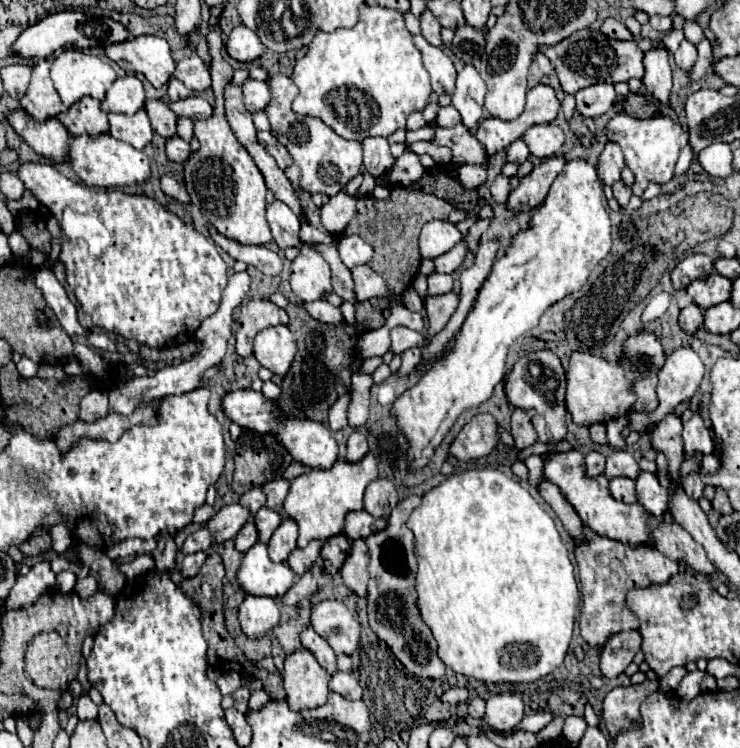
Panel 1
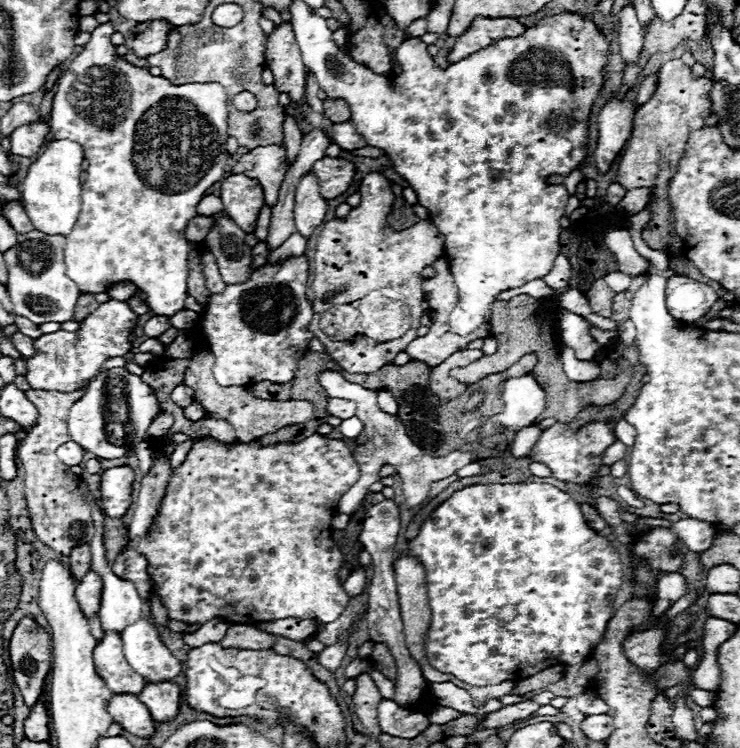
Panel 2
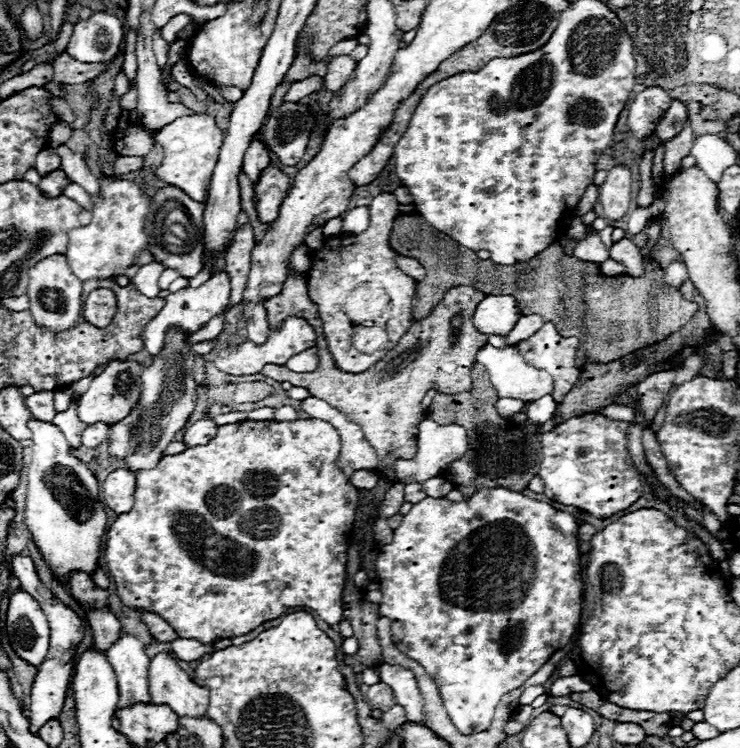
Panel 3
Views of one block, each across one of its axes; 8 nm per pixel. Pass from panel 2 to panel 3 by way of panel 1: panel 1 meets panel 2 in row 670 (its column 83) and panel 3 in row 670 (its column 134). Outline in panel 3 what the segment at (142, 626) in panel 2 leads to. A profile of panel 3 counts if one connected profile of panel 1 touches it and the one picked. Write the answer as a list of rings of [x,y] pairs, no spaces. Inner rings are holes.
[[[170,654],[152,658],[148,668],[148,688],[154,704],[166,704],[178,716],[202,718],[208,710],[208,690],[194,684]]]

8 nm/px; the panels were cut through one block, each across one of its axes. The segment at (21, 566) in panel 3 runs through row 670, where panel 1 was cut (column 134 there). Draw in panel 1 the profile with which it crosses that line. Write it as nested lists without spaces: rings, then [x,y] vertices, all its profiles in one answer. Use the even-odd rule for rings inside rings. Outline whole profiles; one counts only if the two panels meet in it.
[[[136,36],[110,44],[106,46],[106,56],[126,72],[144,74],[154,88],[164,86],[176,68],[170,46],[160,36]]]

